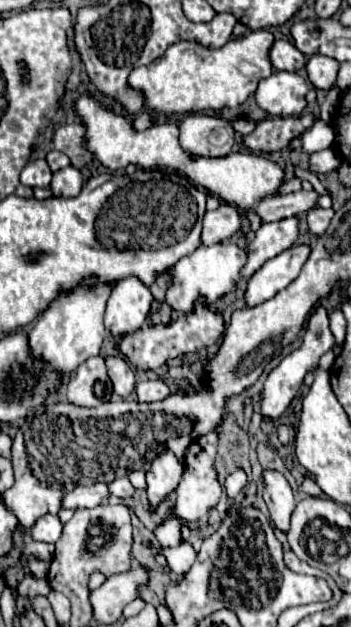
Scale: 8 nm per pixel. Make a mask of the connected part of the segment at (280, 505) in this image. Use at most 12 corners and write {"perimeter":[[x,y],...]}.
{"perimeter":[[262,470],[262,496],[282,532],[296,506],[278,470]]}

